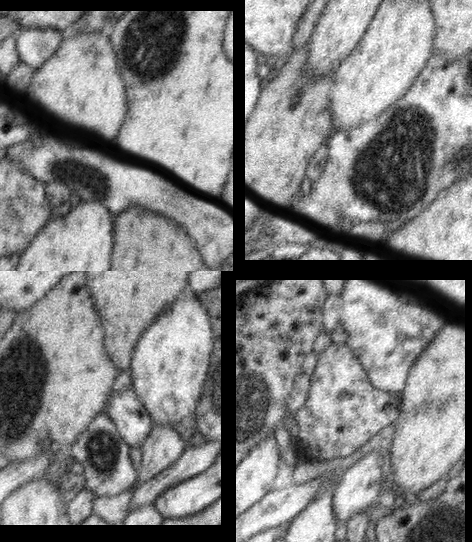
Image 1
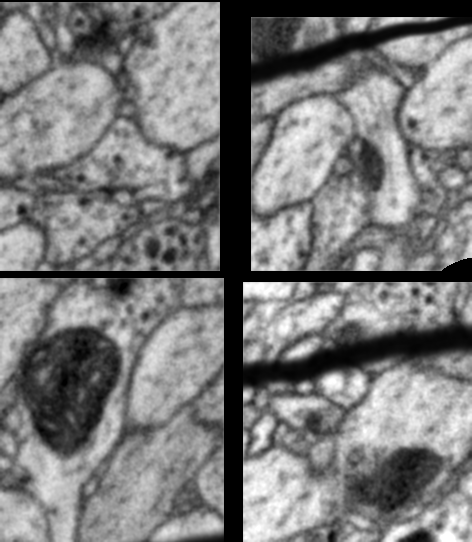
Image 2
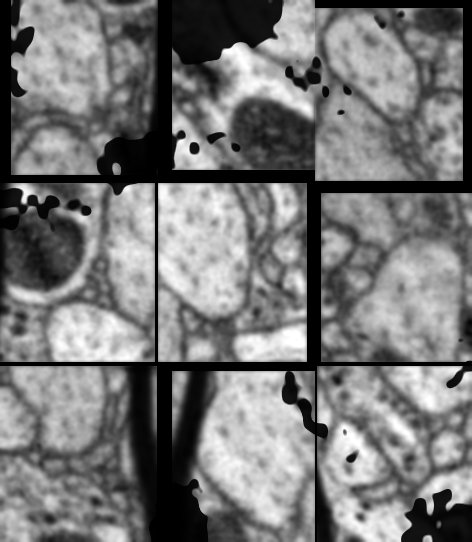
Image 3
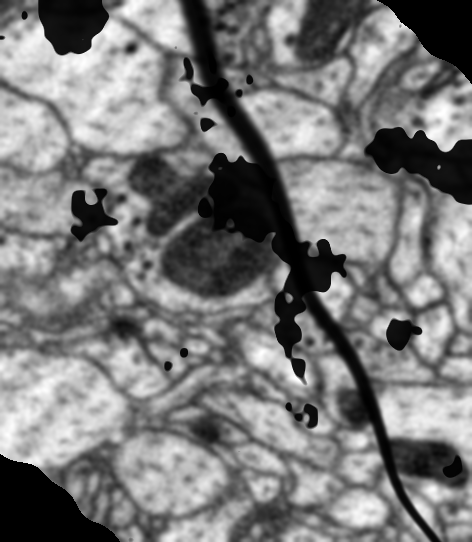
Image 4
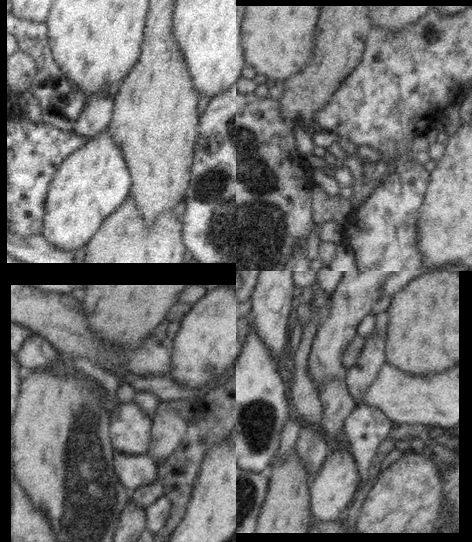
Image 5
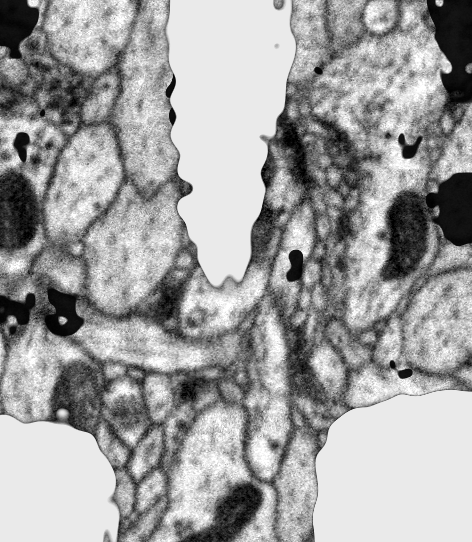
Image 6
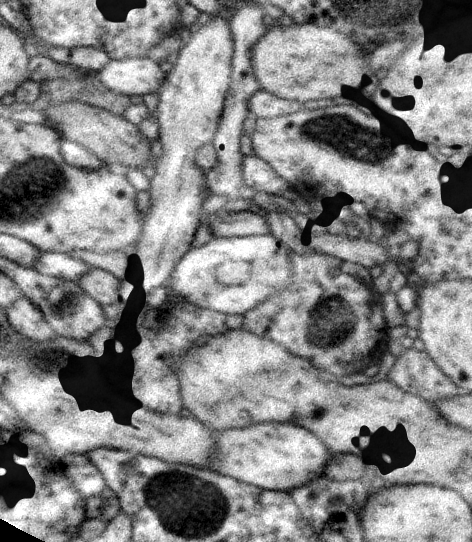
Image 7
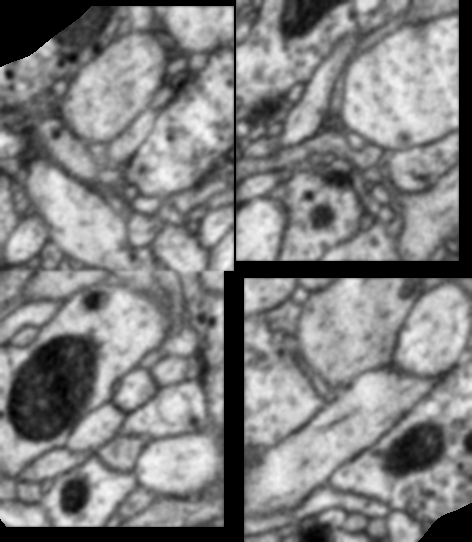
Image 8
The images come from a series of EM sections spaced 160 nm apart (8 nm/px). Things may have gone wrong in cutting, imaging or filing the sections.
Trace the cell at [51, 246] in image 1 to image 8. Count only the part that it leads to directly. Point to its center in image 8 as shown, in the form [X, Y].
[435, 334]

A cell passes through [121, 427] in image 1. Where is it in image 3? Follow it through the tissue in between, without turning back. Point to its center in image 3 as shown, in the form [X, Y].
[325, 248]

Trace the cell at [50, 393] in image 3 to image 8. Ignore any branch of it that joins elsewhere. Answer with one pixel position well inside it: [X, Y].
[112, 90]

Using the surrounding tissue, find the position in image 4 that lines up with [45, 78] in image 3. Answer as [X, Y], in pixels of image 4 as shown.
[91, 433]

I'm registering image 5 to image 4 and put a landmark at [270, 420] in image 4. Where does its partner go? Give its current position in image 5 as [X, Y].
[323, 380]

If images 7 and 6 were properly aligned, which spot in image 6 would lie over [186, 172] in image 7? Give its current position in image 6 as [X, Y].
[300, 361]

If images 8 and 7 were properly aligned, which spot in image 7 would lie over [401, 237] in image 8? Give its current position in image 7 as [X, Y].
[355, 406]

